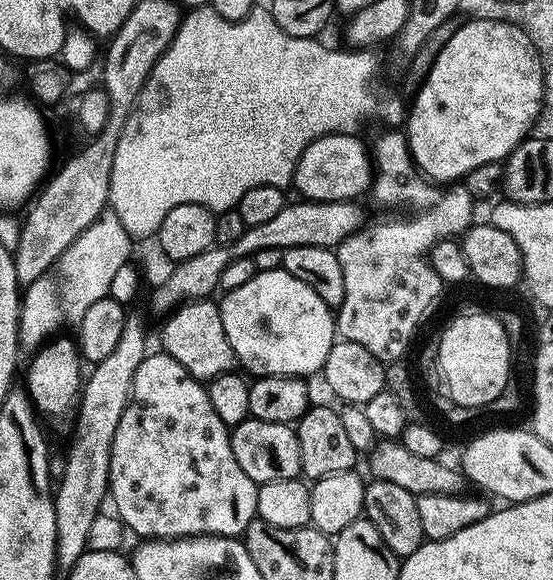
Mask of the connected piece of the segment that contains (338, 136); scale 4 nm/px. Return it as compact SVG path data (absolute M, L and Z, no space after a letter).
M331 133L322 135L304 149L294 170L293 190L298 190L303 200L312 203L324 201L361 200L371 190L374 180L372 151L357 139L354 133Z

